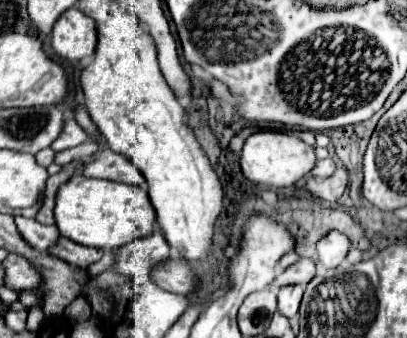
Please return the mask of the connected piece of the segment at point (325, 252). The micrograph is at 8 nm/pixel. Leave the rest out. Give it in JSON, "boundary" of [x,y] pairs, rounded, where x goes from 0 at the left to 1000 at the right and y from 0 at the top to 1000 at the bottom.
{"boundary":[[[811,683],[801,701],[781,713],[781,778],[801,790],[826,790],[845,772],[860,731],[860,713],[850,695],[830,683]]]}

